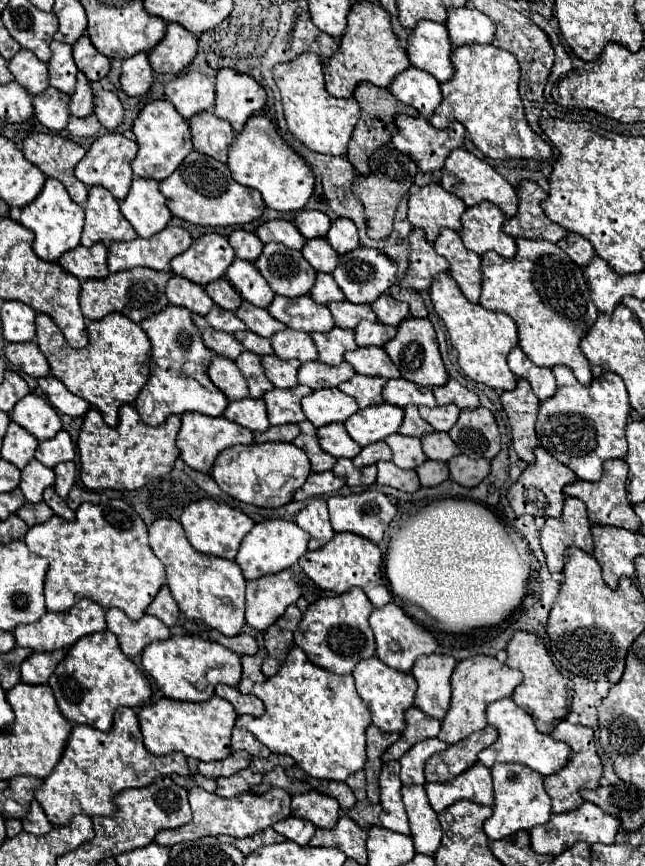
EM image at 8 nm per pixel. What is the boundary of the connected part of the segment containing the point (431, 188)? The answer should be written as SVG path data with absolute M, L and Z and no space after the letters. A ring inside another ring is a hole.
M430 183L416 189L408 199L408 221L426 231L430 243L436 241L442 227L462 231L462 213L466 205L460 197L444 191L440 185Z

